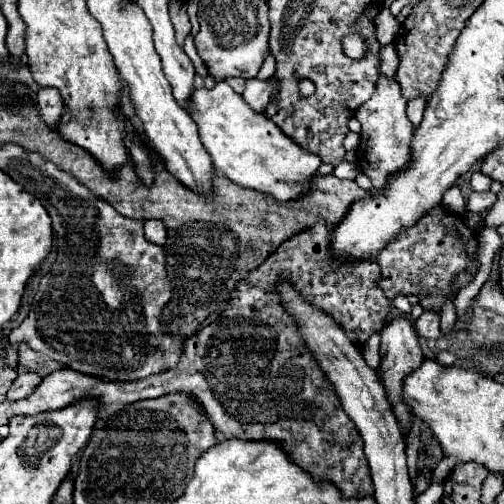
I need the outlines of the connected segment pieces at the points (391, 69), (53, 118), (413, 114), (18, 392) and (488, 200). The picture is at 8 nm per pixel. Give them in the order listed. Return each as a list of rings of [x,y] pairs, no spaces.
[[[387,45],[381,49],[381,73],[385,75],[395,75],[399,67],[399,55],[393,49],[393,45]]]
[[[41,87],[37,93],[37,107],[43,121],[49,121],[49,127],[55,127],[63,113],[63,99],[59,97],[57,89]]]
[[[413,99],[413,101],[409,101],[409,113],[407,113],[407,117],[413,121],[413,125],[417,127],[419,123],[421,123],[421,113],[425,111],[425,99]]]
[[[21,373],[21,375],[13,381],[7,399],[9,399],[9,401],[25,399],[25,397],[29,397],[29,395],[35,391],[35,387],[37,387],[39,383],[41,383],[41,377],[39,377],[37,373]]]
[[[479,191],[479,193],[471,193],[469,201],[467,201],[467,209],[473,213],[483,213],[487,209],[491,209],[491,205],[495,203],[495,193],[491,191]]]

